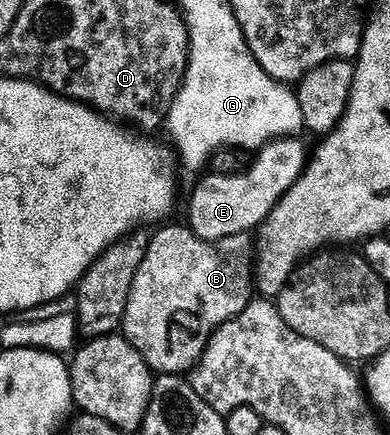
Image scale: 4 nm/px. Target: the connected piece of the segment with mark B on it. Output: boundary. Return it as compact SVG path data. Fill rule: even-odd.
M187 225L163 226L157 234L151 235L142 268L132 285L122 333L134 348L138 348L153 371L184 376L196 369L212 334L225 322L238 317L254 301L254 242L248 234L207 242Z

